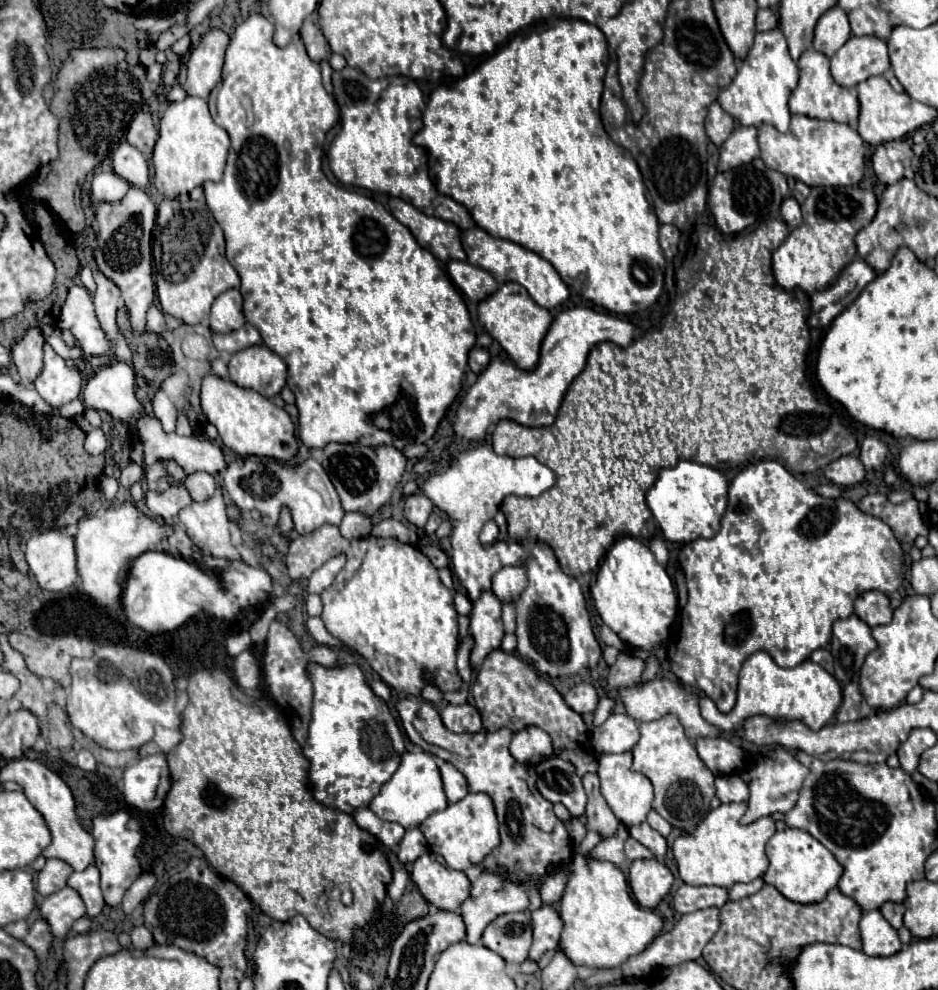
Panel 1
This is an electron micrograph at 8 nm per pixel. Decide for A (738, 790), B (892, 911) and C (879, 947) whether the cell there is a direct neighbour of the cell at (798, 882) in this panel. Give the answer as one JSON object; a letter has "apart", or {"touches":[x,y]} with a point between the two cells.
{"A":"apart","B":"apart","C":"apart"}

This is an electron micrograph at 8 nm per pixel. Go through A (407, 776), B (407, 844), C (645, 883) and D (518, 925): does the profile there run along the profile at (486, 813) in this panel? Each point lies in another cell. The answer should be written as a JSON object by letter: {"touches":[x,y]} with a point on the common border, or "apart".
{"A":{"touches":[434,812]},"B":{"touches":[424,837]},"C":"apart","D":"apart"}

